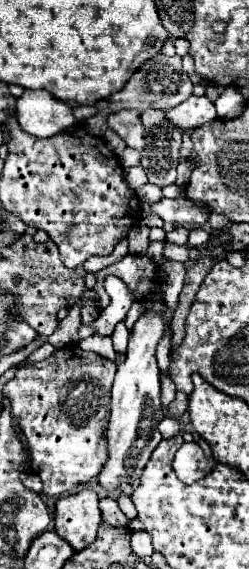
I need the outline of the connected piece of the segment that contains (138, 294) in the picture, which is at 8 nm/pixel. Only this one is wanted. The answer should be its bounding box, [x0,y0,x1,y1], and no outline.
[96,256,160,308]

